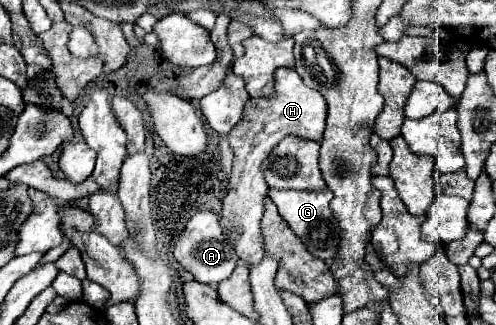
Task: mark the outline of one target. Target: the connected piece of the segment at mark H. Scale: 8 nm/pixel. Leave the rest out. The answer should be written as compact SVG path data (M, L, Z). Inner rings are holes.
M279 68L275 72L275 92L269 98L249 98L243 110L243 118L233 126L227 134L231 140L231 148L235 152L235 164L231 168L231 180L227 188L227 196L223 198L221 210L221 228L227 240L233 244L239 260L249 266L259 264L263 260L263 240L261 240L261 216L263 216L263 200L267 196L267 182L261 172L261 162L269 156L275 144L289 134L321 140L325 130L327 102L319 92L305 86L301 76L293 68Z

